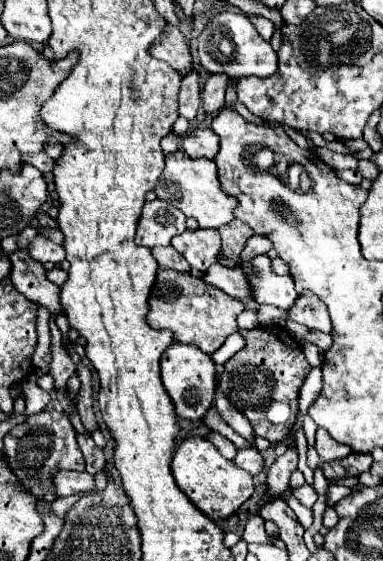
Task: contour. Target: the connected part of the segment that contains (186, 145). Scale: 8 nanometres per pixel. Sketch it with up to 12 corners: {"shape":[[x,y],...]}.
{"shape":[[193,129],[183,137],[191,159],[213,159],[219,137],[211,129]]}

